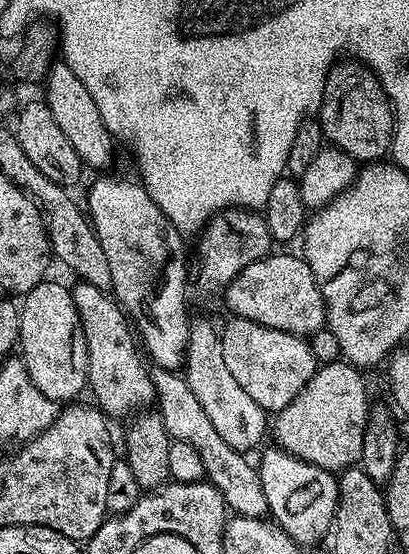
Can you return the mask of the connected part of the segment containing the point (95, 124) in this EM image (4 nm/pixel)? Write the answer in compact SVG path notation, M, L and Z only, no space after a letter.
M60 59L49 66L44 82L46 83L42 100L50 107L50 115L54 115L58 128L66 134L66 139L70 139L74 151L78 151L81 162L87 168L89 165L92 169L100 169L96 171L107 170L104 168L112 161L114 138L106 127L102 115L98 115L98 103L94 103L90 91L86 91L82 79L78 79L78 75L74 75L74 71L70 71L68 64Z

